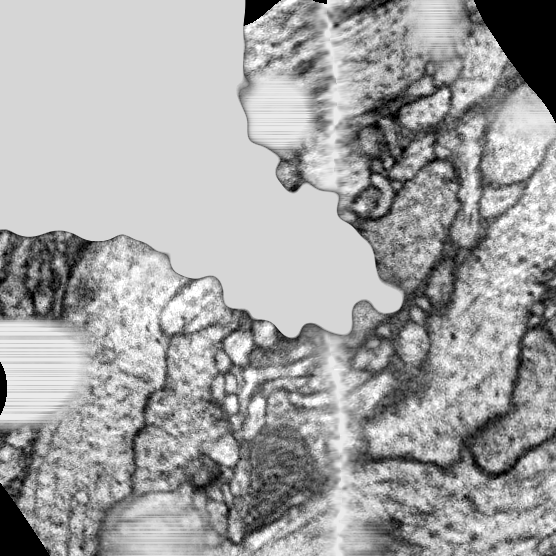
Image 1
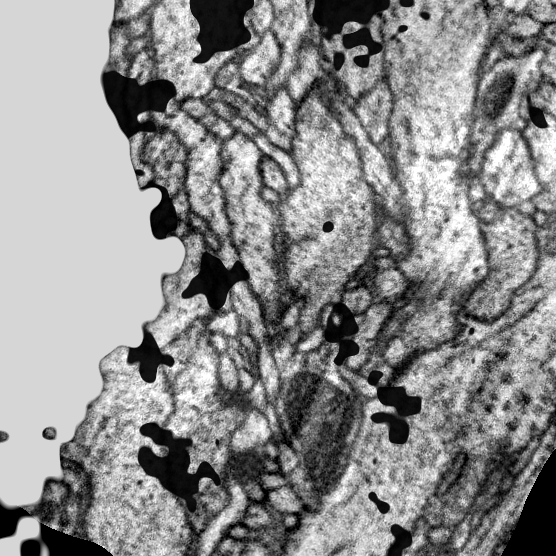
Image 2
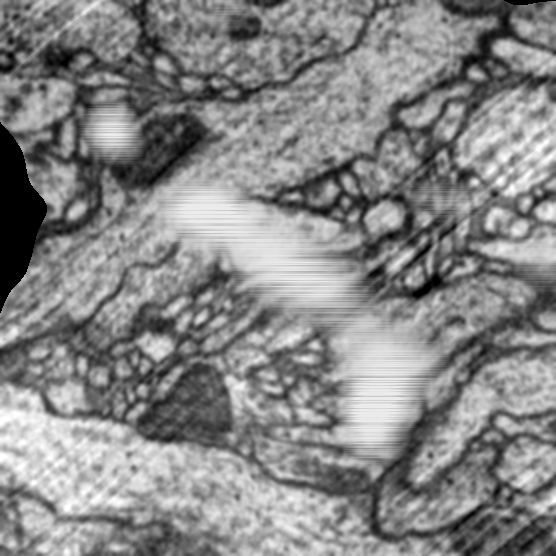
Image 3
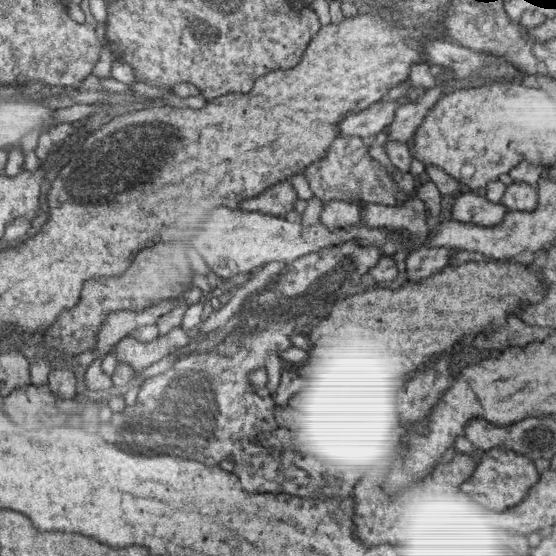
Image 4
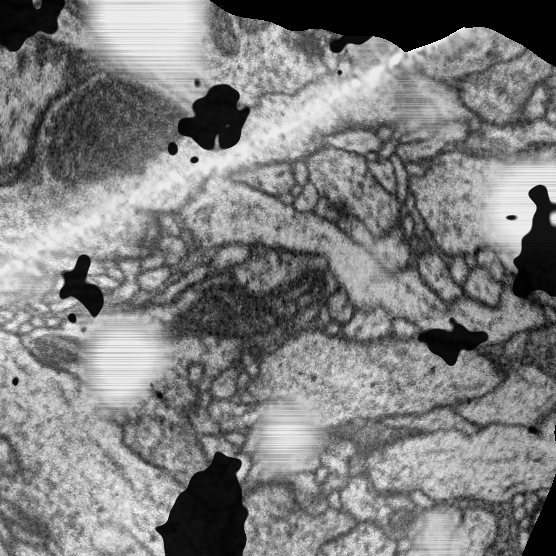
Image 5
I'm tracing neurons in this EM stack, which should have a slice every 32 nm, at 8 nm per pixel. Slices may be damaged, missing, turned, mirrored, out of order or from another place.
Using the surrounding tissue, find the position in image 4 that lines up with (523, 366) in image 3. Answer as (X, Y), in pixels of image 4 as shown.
(505, 369)

